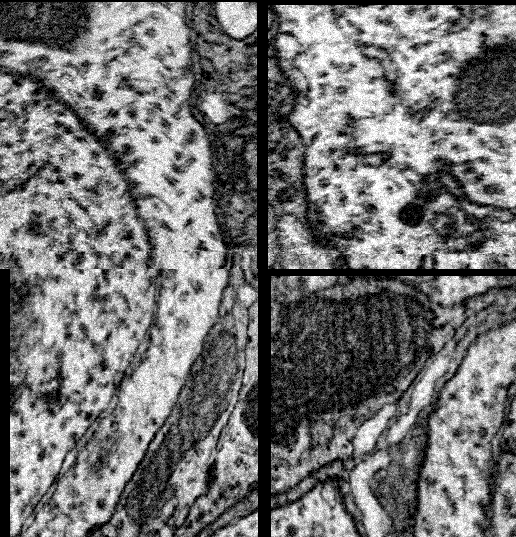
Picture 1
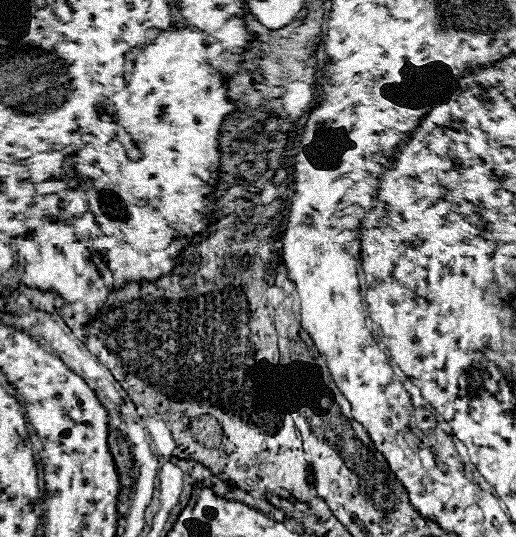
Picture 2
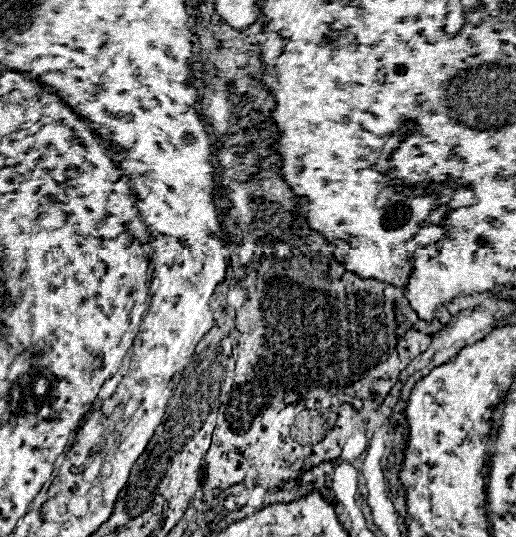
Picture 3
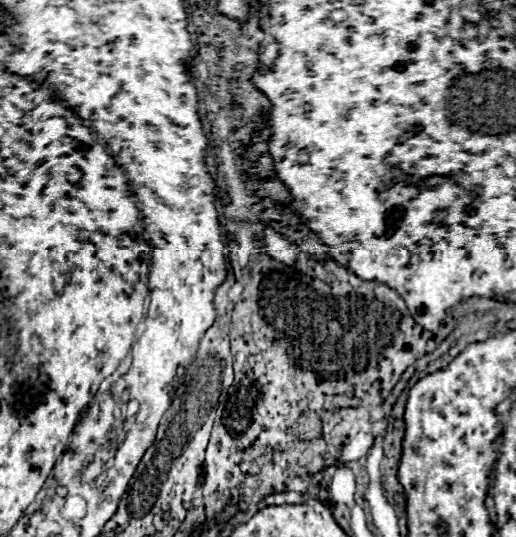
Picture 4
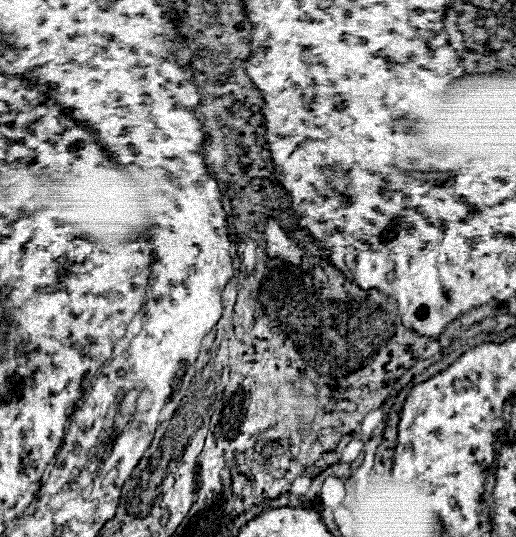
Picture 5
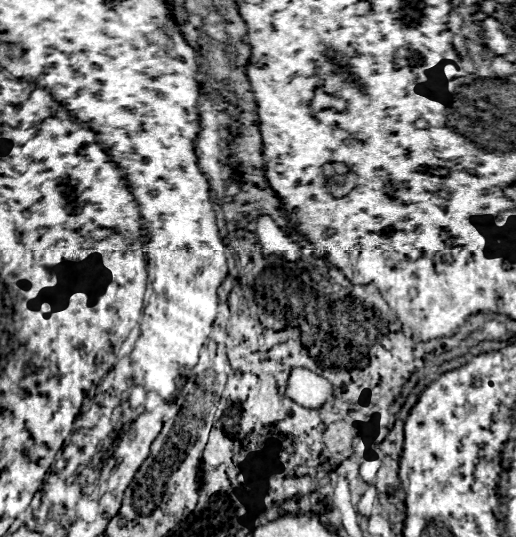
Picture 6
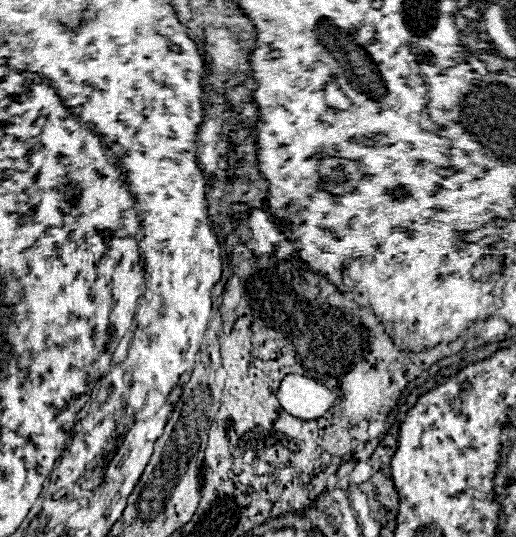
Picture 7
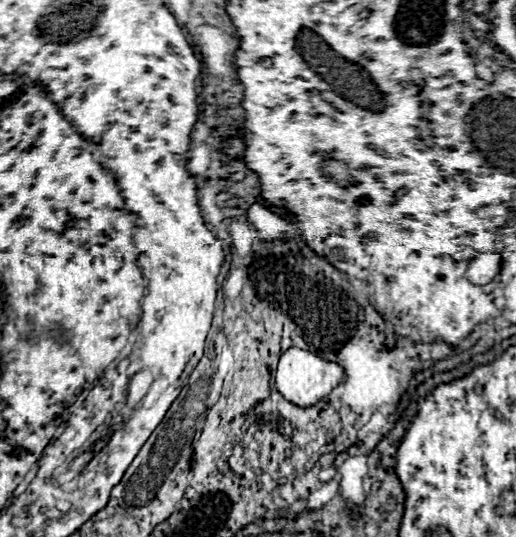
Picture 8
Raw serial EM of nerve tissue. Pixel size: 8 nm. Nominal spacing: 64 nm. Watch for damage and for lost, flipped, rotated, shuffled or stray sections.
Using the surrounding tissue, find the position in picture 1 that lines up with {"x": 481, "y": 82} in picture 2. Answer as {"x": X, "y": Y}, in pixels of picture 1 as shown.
{"x": 14, "y": 85}

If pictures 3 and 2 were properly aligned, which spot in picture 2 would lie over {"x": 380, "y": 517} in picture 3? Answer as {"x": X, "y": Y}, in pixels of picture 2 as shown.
{"x": 138, "y": 518}

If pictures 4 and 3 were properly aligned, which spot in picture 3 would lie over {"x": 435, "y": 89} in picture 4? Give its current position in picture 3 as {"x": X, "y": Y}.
{"x": 435, "y": 89}

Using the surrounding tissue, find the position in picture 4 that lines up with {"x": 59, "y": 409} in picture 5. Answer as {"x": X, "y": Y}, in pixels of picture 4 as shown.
{"x": 66, "y": 414}

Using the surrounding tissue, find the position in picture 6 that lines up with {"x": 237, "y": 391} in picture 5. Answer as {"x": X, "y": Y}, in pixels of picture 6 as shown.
{"x": 239, "y": 390}

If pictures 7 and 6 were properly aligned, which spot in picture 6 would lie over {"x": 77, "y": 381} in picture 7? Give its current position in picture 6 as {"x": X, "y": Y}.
{"x": 80, "y": 375}

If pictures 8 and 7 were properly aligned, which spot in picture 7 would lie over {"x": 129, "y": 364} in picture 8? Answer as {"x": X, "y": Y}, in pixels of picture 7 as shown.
{"x": 124, "y": 371}

